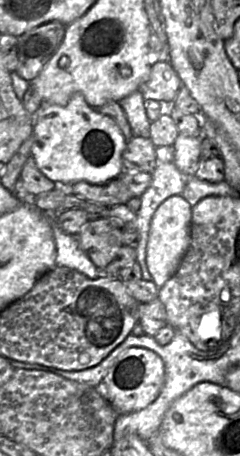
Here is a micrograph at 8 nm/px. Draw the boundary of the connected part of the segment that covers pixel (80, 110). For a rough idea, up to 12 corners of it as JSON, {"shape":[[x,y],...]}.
{"shape":[[82,93],[32,116],[31,155],[65,184],[124,172],[127,140]]}

